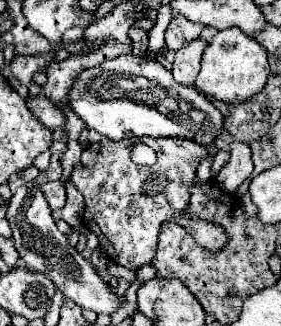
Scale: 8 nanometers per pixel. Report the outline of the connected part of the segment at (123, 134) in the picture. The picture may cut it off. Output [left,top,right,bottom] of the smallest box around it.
[66,54,224,146]

